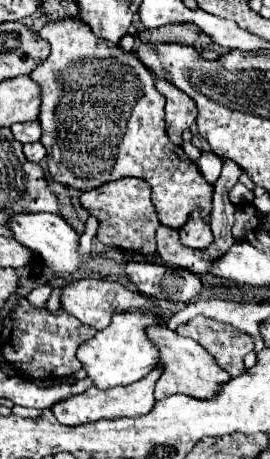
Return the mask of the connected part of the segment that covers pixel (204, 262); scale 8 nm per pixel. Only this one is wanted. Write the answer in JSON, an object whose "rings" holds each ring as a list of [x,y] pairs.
{"rings":[[[222,218],[222,234],[216,236],[214,242],[208,248],[194,250],[194,248],[186,248],[180,242],[178,230],[160,226],[158,232],[156,232],[158,256],[168,266],[186,268],[186,270],[196,272],[196,274],[208,274],[210,272],[210,262],[214,258],[226,254],[228,248],[234,244],[234,238],[232,238],[230,230],[232,230],[232,218]]]}

